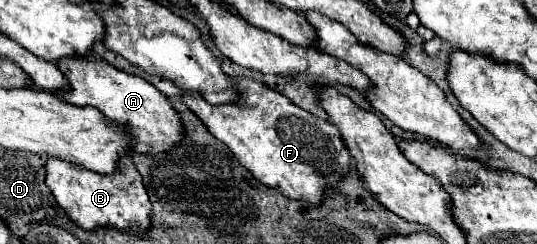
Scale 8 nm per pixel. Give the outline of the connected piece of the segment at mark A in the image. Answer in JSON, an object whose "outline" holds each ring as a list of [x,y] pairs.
{"outline":[[[94,55],[84,59],[66,57],[58,61],[58,67],[66,75],[70,83],[70,91],[60,91],[56,95],[78,107],[86,107],[86,105],[96,107],[108,119],[124,125],[138,139],[138,145],[134,147],[136,153],[158,155],[160,151],[170,151],[170,147],[174,147],[174,143],[182,139],[182,119],[178,119],[174,105],[142,77],[134,77],[124,71],[118,71],[116,67],[108,65],[104,59]]]}

